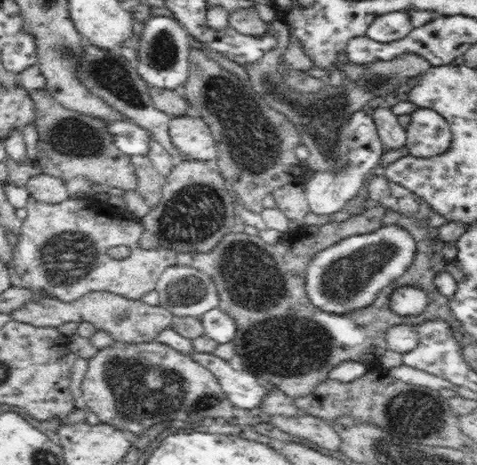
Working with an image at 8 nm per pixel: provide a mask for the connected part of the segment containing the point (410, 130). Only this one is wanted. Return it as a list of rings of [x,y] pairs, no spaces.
[[[416,108],[405,128],[409,155],[420,159],[434,158],[449,152],[452,133],[448,122],[434,110]]]

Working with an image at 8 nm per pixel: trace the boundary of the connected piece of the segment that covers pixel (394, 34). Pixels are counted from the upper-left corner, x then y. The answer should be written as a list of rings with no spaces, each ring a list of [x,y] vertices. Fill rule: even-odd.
[[[407,11],[383,14],[367,28],[367,37],[376,42],[394,42],[404,38],[413,29]]]

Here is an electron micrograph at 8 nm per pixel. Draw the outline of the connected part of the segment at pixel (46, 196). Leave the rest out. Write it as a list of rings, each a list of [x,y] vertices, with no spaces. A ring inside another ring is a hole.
[[[41,173],[30,177],[26,184],[26,190],[34,198],[48,204],[58,204],[70,199],[70,193],[66,186],[67,181],[57,176]]]

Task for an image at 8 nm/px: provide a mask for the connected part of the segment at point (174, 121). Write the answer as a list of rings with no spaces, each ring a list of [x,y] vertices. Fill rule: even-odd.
[[[195,113],[172,117],[169,123],[169,135],[172,145],[182,155],[199,161],[213,162],[217,159],[219,151],[211,130]]]

